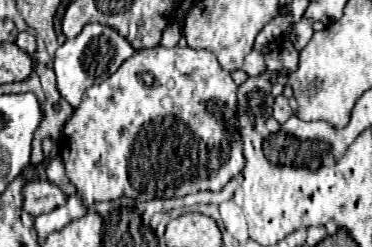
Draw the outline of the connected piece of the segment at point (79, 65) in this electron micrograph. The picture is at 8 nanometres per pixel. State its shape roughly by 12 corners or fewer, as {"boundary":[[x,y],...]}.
{"boundary":[[89,23],[55,51],[57,89],[79,107],[97,79],[137,51],[113,27]]}

